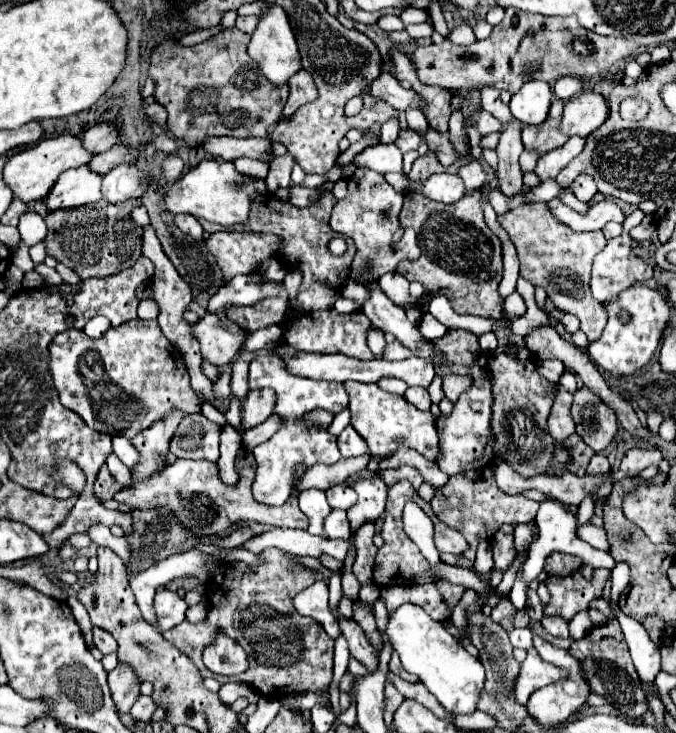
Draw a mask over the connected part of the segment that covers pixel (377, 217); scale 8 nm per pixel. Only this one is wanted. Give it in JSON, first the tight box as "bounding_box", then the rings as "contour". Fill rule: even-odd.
{"bounding_box":[330,168,422,278],"contour":[[[356,168],[356,172],[348,178],[348,194],[346,198],[338,200],[332,208],[330,226],[336,232],[342,232],[350,236],[356,242],[356,258],[352,262],[350,276],[356,276],[360,266],[364,266],[366,260],[372,262],[372,276],[380,278],[382,274],[394,272],[398,263],[402,260],[416,260],[422,251],[418,244],[418,233],[414,229],[406,229],[398,242],[392,241],[392,236],[398,229],[399,213],[402,208],[402,194],[398,194],[378,172],[372,172],[368,168]],[[382,212],[388,212],[388,218],[382,218]]]}

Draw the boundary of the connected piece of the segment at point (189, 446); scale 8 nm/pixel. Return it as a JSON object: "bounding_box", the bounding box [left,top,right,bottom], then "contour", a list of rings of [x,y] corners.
{"bounding_box":[170,412,220,462],"contour":[[[202,412],[190,414],[180,422],[170,442],[170,452],[178,458],[216,462],[220,458],[220,434],[220,424],[210,422]]]}

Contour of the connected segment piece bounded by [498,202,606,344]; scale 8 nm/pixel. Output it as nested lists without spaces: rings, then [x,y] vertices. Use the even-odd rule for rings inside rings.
[[[544,202],[518,206],[498,216],[502,228],[510,234],[518,258],[520,274],[534,286],[542,286],[556,308],[566,310],[580,318],[580,330],[588,336],[588,344],[596,342],[606,326],[606,310],[590,294],[590,270],[594,256],[606,246],[604,234],[598,232],[574,232],[560,224]]]

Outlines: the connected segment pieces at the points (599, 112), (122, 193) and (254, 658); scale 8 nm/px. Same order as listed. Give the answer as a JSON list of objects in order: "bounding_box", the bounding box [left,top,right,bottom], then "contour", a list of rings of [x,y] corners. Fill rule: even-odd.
[{"bounding_box":[560,88,608,136],"contour":[[[588,88],[566,102],[560,130],[568,136],[588,136],[596,128],[600,128],[606,118],[608,108],[604,104],[604,96]]]},{"bounding_box":[102,164,150,202],"contour":[[[120,164],[108,174],[104,174],[102,196],[116,202],[126,202],[132,198],[142,198],[150,186],[150,178],[146,178],[134,164]]]},{"bounding_box":[162,548,334,696],"contour":[[[266,548],[260,554],[258,564],[220,564],[214,572],[216,580],[222,582],[222,600],[208,610],[204,622],[190,624],[182,622],[176,628],[164,632],[162,636],[178,646],[202,672],[202,676],[214,676],[206,672],[202,664],[202,650],[214,640],[216,628],[220,628],[226,636],[234,638],[248,652],[250,668],[234,678],[216,676],[222,684],[226,682],[246,682],[254,686],[264,696],[286,696],[296,692],[316,692],[326,688],[332,682],[332,658],[334,658],[334,640],[324,632],[324,628],[312,620],[300,616],[292,600],[298,592],[314,584],[316,572],[312,568],[304,568],[300,572],[292,572],[290,568],[296,560],[288,558],[286,552],[278,548]]]}]

